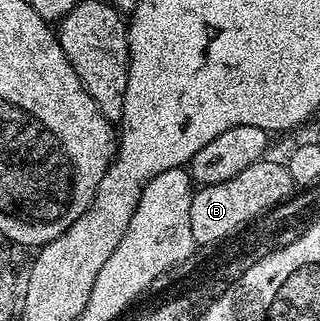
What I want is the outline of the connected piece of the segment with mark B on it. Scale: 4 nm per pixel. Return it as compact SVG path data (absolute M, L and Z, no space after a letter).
M263 158L252 162L248 170L240 170L236 178L228 178L228 182L201 185L195 191L190 207L192 218L192 238L195 245L218 244L229 241L231 228L237 227L241 220L249 219L254 212L269 207L274 200L285 203L295 195L296 186L292 182L292 174L288 174L285 163L281 159Z

